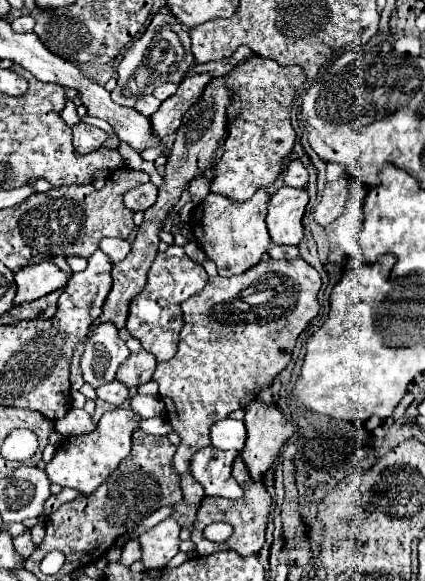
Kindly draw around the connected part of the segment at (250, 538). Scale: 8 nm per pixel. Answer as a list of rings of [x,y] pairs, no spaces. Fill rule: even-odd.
[[[235,457],[233,463],[233,477],[239,481],[239,485],[243,487],[243,499],[215,499],[215,497],[205,497],[197,509],[197,519],[195,519],[195,529],[191,533],[191,541],[197,545],[197,553],[199,555],[211,555],[215,551],[225,551],[225,549],[233,549],[239,555],[255,555],[261,551],[263,543],[265,543],[265,529],[267,529],[267,517],[271,511],[271,495],[267,493],[263,483],[257,483],[255,479],[251,479],[251,475],[247,475],[247,467],[243,463],[241,457]],[[213,521],[225,521],[229,523],[235,531],[231,535],[229,541],[225,543],[209,543],[203,537],[203,529],[213,523]]]

